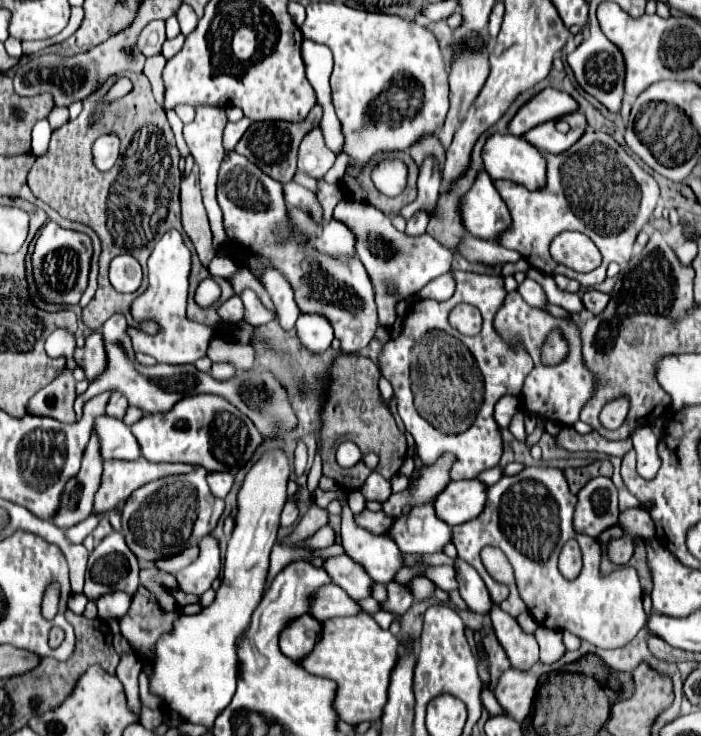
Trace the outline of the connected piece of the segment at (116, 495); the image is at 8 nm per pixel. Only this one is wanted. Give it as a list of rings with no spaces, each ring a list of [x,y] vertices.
[[[147,459],[135,461],[105,461],[103,465],[103,481],[95,495],[95,513],[107,513],[115,505],[123,503],[135,489],[141,485],[161,479],[165,475],[191,471],[189,465],[181,463],[151,463]]]

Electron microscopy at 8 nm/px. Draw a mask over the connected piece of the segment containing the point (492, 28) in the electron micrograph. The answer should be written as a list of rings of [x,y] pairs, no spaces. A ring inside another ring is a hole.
[[[497,1],[495,3],[495,7],[493,7],[493,11],[491,11],[491,17],[489,17],[489,37],[491,37],[491,41],[495,41],[495,37],[497,37],[497,33],[499,33],[499,27],[501,27],[501,19],[503,19],[503,3],[501,1]]]

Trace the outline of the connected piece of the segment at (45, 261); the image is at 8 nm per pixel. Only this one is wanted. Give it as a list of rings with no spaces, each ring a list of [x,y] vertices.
[[[47,221],[37,235],[33,253],[33,269],[35,269],[33,277],[37,281],[41,297],[51,303],[67,303],[67,305],[79,303],[83,291],[87,289],[91,257],[93,257],[93,245],[89,235],[63,229],[55,221]]]

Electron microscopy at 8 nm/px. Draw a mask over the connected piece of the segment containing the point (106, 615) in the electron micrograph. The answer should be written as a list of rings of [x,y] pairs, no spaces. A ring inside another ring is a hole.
[[[113,591],[113,593],[107,593],[97,599],[99,617],[105,621],[121,619],[127,613],[129,605],[131,605],[131,595],[123,593],[123,591]]]

